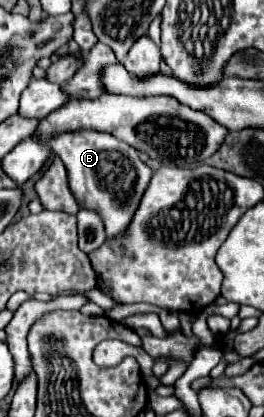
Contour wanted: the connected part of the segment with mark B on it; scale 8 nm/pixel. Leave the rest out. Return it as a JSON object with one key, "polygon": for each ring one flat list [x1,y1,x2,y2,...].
{"polygon":[[93,130,53,134,49,138,49,144,53,154,57,154,67,168,69,188,75,194,79,206,103,212,107,236,123,232,123,228,131,222,131,216,139,206,139,200,153,174,153,170,139,160,137,150,107,132,93,134]]}

